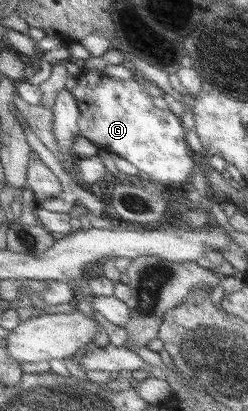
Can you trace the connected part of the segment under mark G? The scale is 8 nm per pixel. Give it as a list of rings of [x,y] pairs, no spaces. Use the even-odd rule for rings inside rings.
[[[87,69],[77,77],[77,86],[72,90],[77,97],[82,110],[79,119],[82,137],[89,138],[94,144],[108,152],[126,158],[139,170],[150,176],[150,181],[165,184],[165,186],[180,186],[186,188],[191,183],[193,160],[191,160],[191,147],[187,142],[187,128],[181,117],[170,109],[161,109],[155,105],[153,96],[140,81],[121,80],[113,78],[104,71]]]

